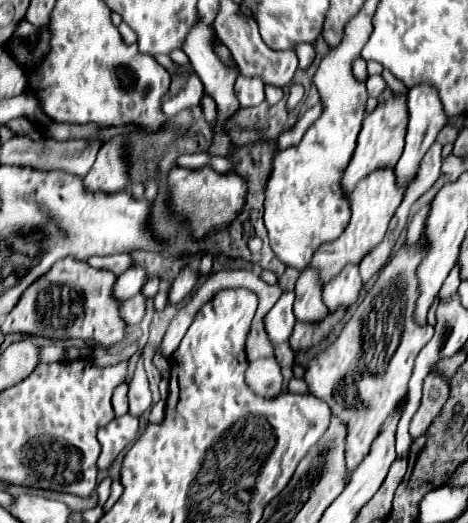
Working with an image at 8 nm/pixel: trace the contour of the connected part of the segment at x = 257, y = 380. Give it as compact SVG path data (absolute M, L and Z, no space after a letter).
M259 359L249 363L245 371L247 387L261 397L275 397L281 393L283 375L275 359Z

